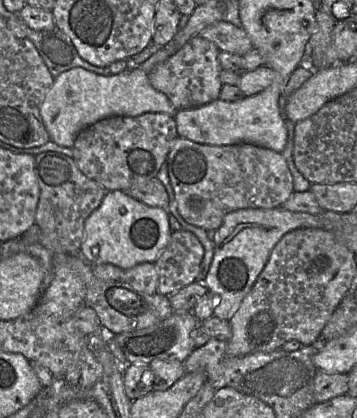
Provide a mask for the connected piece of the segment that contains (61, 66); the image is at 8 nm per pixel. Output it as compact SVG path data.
M19 18L19 24L23 29L23 31L25 31L26 38L29 39L36 48L38 54L42 58L44 64L46 65L53 79L55 79L61 73L73 68L83 68L89 72L101 76L112 76L119 74L119 73L110 74L109 71L106 71L105 67L93 66L92 64L83 60L78 54L71 39L61 30L55 28L52 30L34 31L28 28L20 18Z

